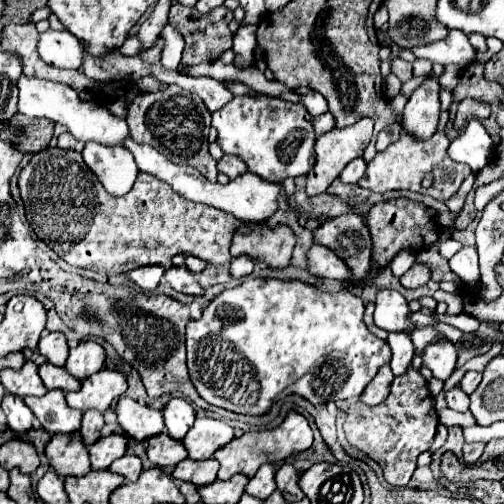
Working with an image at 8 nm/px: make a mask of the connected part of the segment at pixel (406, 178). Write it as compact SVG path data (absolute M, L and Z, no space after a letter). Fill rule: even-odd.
M448 113L440 115L440 123L438 123L438 131L434 133L434 137L426 139L426 141L418 141L414 137L410 137L408 133L402 133L400 139L396 143L392 143L386 151L378 153L370 163L368 169L362 177L362 181L358 181L360 187L374 191L374 193L386 193L386 191L414 191L414 193L422 193L422 195L430 195L436 201L446 201L450 199L460 183L470 175L470 167L464 167L464 163L456 163L448 157L446 149L450 145L450 139L444 133L448 121ZM426 173L434 173L434 185L430 189L422 189L422 179Z

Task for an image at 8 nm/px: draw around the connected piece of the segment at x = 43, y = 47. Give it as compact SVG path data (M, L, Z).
M52 31L40 33L38 39L38 55L52 67L74 69L82 65L82 51L78 51L78 39L68 31Z

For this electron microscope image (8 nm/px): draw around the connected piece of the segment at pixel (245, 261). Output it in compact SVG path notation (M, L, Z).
M238 257L238 259L232 259L230 263L230 275L234 279L240 279L240 277L246 277L252 273L252 267L254 267L254 261L248 259L248 257Z

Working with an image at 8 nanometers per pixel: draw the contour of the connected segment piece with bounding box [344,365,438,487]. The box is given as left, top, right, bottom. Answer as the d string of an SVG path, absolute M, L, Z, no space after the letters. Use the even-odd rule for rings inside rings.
M412 365L404 375L392 381L392 389L386 401L376 407L364 405L360 401L350 403L344 421L344 433L348 443L366 453L370 459L374 459L382 467L386 483L394 487L408 485L416 469L418 455L428 451L432 445L436 427L438 415L434 409L434 399L428 391L428 383L422 373Z

